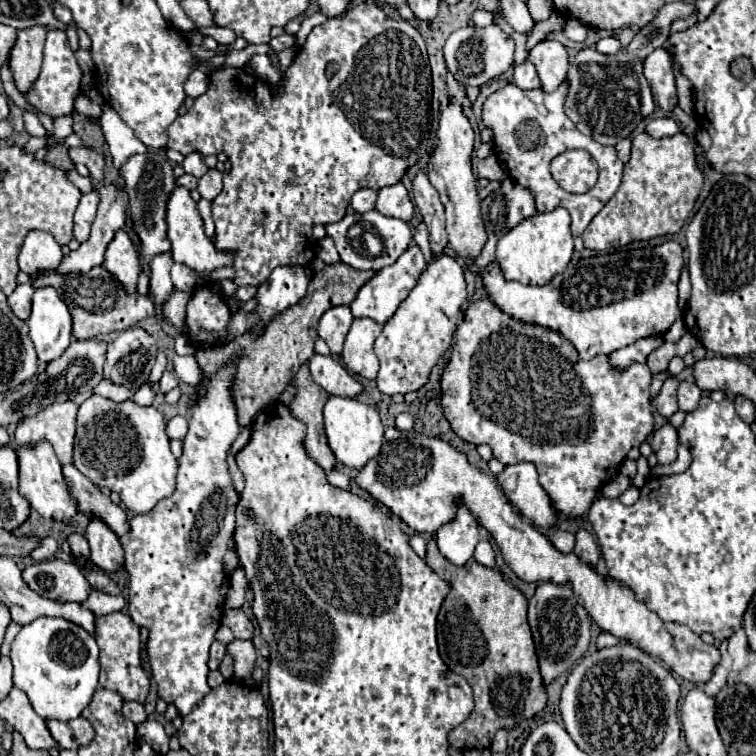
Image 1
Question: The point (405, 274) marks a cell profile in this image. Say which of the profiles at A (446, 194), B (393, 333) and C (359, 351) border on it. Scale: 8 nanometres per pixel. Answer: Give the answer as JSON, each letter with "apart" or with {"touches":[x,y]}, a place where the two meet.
{"A":"apart","B":{"touches":[406,296]},"C":{"touches":[371,320]}}

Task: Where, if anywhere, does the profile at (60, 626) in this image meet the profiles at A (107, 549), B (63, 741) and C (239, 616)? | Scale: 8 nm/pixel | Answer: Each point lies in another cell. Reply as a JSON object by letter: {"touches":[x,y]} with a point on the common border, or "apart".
{"A":"apart","B":{"touches":[62,720]},"C":"apart"}

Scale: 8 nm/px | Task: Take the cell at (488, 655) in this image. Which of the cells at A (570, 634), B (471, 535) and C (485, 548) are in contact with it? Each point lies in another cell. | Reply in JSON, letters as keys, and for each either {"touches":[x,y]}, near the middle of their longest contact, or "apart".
{"A":{"touches":[534,645]},"B":{"touches":[447,558]},"C":{"touches":[482,564]}}

